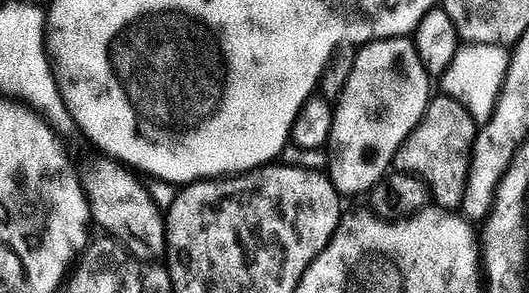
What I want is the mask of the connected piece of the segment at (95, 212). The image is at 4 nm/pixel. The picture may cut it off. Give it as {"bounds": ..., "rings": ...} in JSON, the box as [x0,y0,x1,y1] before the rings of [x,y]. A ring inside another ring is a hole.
{"bounds":[85,163,167,263],"rings":[[[117,163],[99,165],[88,177],[85,177],[87,201],[91,204],[91,216],[94,224],[103,228],[104,234],[110,235],[116,242],[126,243],[125,248],[132,257],[148,263],[159,263],[167,256],[167,223],[164,210],[160,209],[148,193],[148,186],[138,181],[140,178],[128,168]]]}

